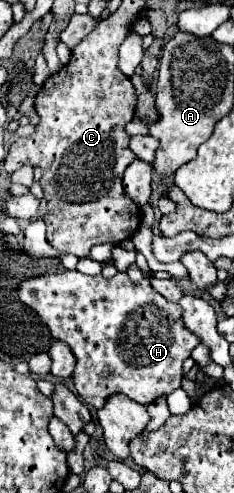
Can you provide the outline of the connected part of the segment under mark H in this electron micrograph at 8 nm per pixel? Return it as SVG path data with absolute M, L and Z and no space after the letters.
M79 271L41 275L19 285L19 299L39 313L43 323L51 329L53 339L65 341L71 347L77 359L73 373L75 389L79 397L95 409L101 409L113 393L123 393L143 405L153 403L159 395L169 395L181 385L183 361L199 345L199 337L189 333L181 321L181 307L159 295L147 279L133 283L127 273L117 273L111 279L101 275L91 277Z

